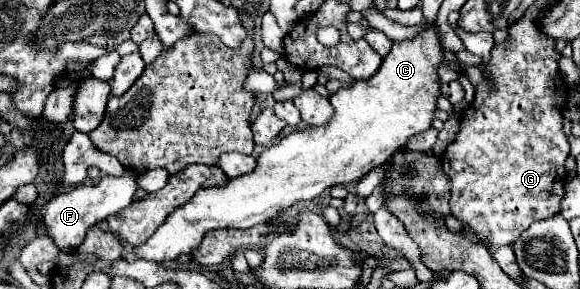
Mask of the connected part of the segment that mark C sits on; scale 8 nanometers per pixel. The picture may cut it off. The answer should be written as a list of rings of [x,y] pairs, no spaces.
[[[427,27],[415,39],[395,41],[371,79],[355,81],[331,95],[335,115],[329,123],[285,135],[257,157],[253,171],[229,177],[225,185],[199,189],[157,227],[147,243],[135,247],[135,253],[157,263],[175,261],[181,255],[193,255],[209,231],[223,227],[249,229],[277,217],[291,205],[319,197],[333,185],[359,181],[371,169],[383,165],[411,135],[431,127],[439,95],[437,69],[445,61],[457,59],[455,53],[441,49],[435,27]]]

